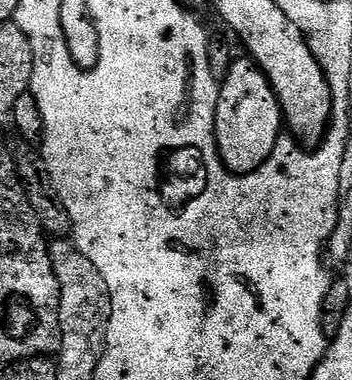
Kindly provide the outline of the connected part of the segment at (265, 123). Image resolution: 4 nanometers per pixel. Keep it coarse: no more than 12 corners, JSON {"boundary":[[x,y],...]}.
{"boundary":[[253,60],[220,80],[230,96],[212,125],[219,145],[238,140],[239,173],[269,160],[284,117]]}

